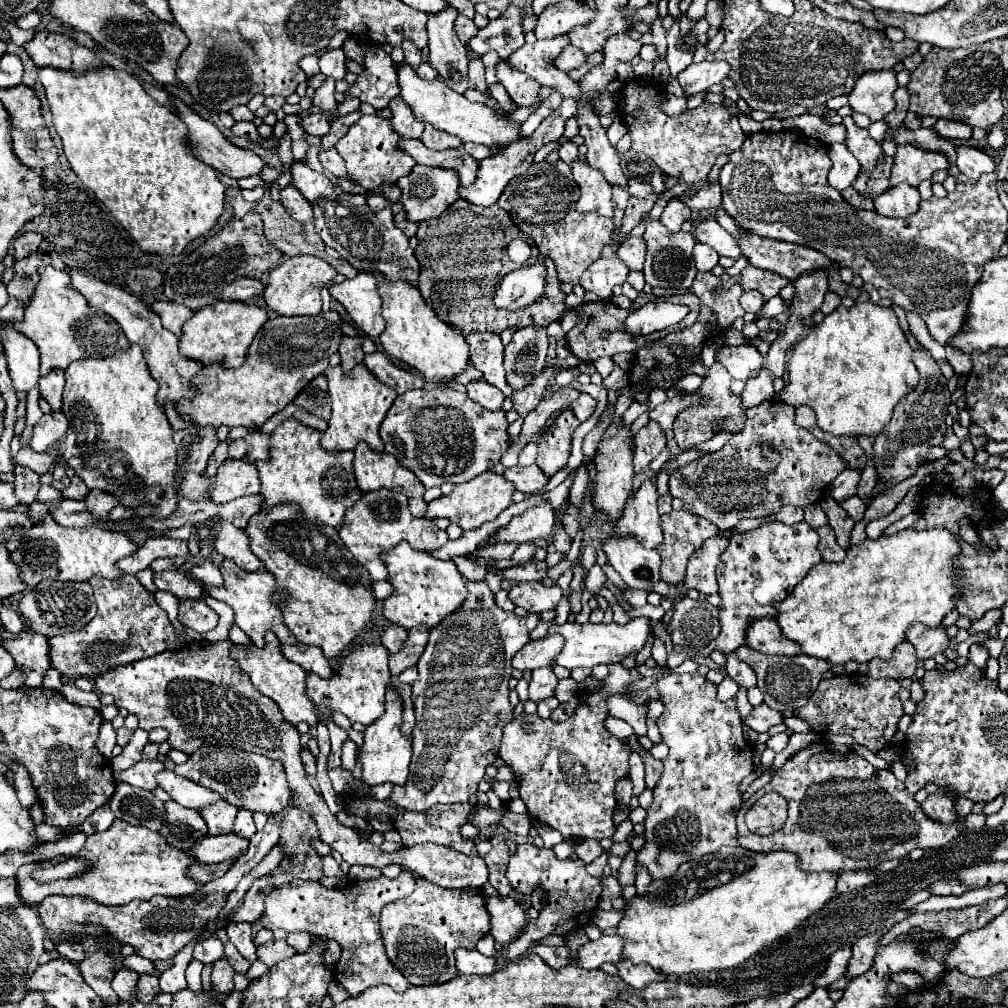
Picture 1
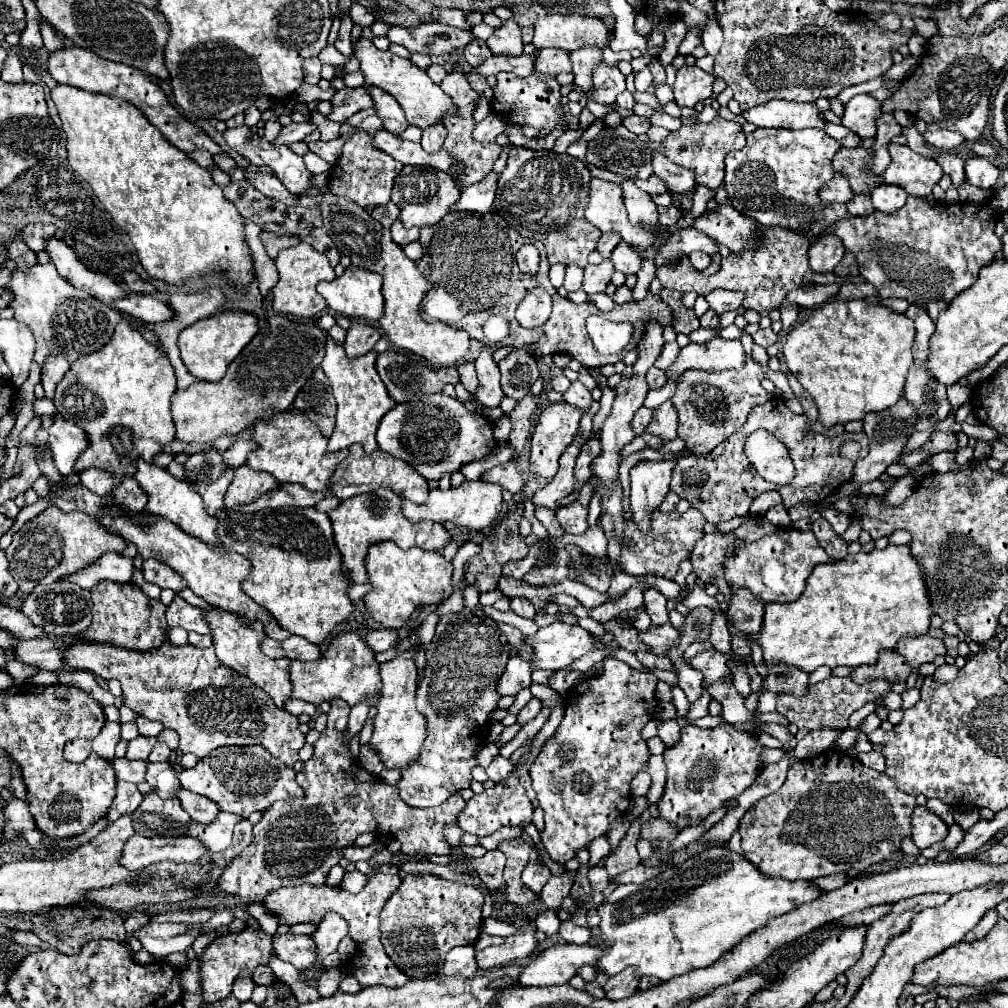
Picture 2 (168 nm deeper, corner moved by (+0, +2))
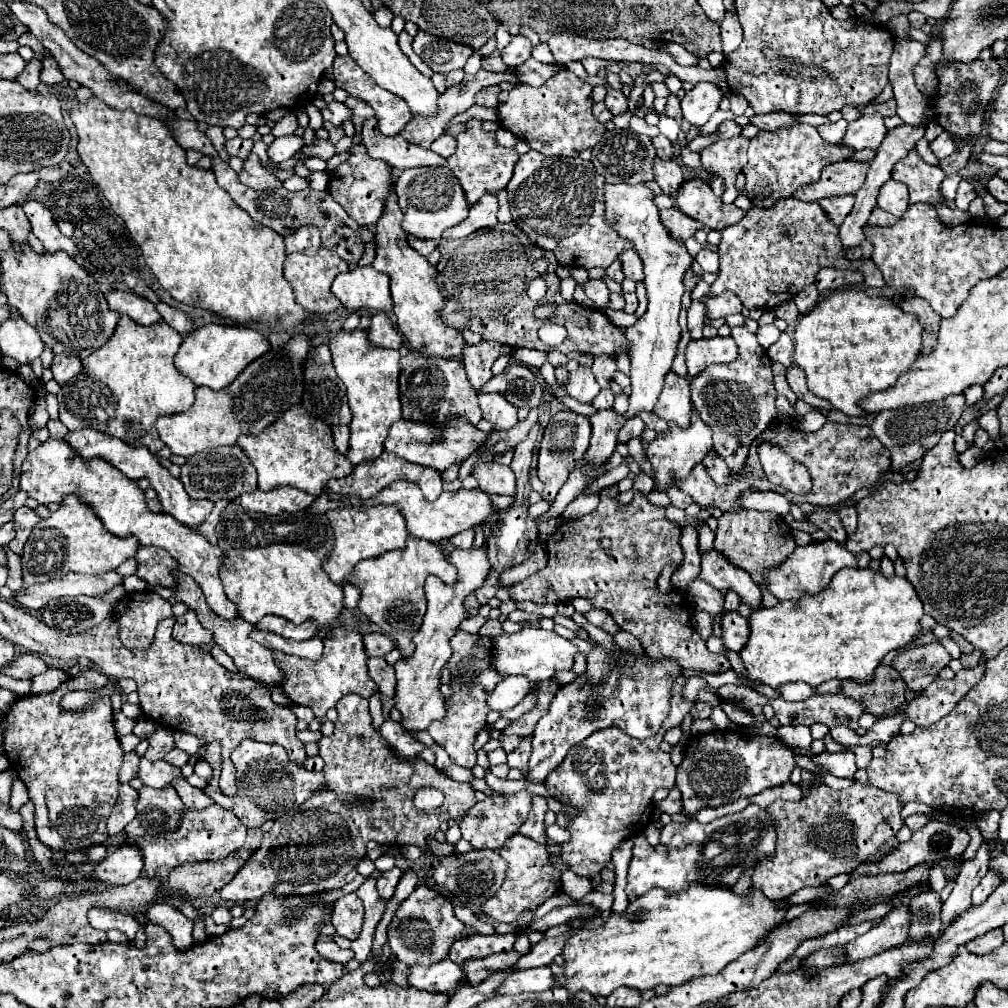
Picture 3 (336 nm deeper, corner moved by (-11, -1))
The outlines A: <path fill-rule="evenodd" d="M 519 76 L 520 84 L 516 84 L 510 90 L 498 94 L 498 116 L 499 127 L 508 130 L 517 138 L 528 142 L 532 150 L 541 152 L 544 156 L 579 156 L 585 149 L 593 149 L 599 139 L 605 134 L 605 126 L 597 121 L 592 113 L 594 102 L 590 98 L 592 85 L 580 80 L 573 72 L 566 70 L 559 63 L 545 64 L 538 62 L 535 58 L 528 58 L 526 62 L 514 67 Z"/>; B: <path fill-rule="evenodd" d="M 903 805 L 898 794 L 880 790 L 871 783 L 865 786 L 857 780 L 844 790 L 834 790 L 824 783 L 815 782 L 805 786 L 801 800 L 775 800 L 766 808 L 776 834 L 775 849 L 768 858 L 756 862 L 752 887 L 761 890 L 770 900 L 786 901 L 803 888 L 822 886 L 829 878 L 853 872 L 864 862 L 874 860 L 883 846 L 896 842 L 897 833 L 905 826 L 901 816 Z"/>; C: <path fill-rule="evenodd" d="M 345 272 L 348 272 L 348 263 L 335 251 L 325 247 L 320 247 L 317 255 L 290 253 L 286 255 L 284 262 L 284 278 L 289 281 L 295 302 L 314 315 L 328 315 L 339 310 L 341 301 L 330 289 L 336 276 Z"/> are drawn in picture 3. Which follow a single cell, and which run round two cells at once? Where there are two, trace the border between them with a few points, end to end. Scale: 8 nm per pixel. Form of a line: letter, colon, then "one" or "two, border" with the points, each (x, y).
A: two, border (565, 69), (538, 86), (524, 82), (520, 83)
B: one
C: one

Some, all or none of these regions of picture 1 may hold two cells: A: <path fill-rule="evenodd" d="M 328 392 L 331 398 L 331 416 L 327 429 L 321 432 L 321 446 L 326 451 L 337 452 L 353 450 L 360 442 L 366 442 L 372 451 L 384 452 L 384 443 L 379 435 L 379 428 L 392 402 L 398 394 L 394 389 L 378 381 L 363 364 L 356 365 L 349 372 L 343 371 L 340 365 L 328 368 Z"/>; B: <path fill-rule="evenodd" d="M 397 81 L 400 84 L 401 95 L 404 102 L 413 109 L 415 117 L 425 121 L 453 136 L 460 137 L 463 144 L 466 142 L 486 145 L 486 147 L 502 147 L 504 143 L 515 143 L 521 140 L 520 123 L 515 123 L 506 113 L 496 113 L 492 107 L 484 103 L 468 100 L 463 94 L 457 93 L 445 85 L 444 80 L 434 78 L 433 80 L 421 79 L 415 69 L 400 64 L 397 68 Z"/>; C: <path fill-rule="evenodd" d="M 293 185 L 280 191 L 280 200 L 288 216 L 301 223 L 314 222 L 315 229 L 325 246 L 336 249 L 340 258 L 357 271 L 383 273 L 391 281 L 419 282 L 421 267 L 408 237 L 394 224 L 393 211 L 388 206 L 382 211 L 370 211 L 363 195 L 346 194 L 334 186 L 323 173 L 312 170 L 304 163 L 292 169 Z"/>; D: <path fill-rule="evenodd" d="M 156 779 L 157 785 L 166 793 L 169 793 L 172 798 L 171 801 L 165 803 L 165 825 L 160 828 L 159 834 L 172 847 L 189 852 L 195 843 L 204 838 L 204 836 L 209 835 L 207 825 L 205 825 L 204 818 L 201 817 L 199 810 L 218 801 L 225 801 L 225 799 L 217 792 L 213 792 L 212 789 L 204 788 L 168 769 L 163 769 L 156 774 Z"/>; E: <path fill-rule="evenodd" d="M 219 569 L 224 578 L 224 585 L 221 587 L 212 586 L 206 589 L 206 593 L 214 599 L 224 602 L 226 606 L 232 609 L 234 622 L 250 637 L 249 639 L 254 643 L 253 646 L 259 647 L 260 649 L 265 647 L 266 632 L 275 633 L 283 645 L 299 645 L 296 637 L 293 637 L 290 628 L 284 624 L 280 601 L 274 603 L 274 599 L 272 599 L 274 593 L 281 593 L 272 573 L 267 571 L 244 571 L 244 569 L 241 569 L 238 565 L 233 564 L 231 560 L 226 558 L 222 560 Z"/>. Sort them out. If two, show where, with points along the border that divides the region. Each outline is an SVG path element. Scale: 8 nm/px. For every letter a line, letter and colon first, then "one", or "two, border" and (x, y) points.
A: one
B: one
C: two, border (292, 185), (308, 202), (314, 221)
D: two, border (172, 800), (183, 806), (198, 810)
E: one

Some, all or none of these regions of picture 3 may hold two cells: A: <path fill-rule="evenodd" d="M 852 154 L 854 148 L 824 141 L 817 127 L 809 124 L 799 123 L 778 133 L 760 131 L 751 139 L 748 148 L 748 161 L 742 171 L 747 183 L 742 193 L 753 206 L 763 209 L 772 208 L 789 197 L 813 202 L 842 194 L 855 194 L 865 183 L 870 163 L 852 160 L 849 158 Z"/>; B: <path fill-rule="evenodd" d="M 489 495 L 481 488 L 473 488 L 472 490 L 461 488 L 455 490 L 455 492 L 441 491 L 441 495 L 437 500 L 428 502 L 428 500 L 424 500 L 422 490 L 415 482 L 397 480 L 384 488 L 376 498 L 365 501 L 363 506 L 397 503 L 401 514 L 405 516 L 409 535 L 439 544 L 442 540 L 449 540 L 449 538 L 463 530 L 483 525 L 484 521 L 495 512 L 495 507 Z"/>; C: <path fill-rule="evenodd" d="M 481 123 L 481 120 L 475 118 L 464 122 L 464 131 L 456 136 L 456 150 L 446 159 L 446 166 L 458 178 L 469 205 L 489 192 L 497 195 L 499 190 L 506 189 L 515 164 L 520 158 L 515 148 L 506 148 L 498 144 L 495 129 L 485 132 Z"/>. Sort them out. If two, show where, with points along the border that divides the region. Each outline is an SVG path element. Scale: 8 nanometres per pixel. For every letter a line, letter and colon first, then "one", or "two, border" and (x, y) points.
A: two, border (848, 158), (827, 165), (821, 171), (818, 180), (804, 185), (794, 196)
B: one
C: one

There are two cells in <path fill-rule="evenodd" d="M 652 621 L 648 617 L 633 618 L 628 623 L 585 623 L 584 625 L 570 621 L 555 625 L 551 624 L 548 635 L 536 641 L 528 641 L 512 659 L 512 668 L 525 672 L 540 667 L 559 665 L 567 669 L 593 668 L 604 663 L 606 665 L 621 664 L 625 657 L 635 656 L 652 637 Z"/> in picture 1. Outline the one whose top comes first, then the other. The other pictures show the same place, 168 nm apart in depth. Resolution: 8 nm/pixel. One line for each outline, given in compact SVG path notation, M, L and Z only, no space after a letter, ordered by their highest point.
M648 617L633 618L624 625L614 622L609 623L609 625L606 625L606 623L594 625L590 622L582 625L570 621L561 625L551 624L548 634L557 633L564 636L565 639L564 648L560 650L560 654L557 654L553 664L567 669L593 668L601 663L606 665L621 664L622 659L625 657L635 656L640 653L642 647L652 637L652 631L652 621Z
M548 634L542 639L528 641L524 647L521 647L512 659L512 668L525 672L540 667L553 666L557 654L564 648L564 636L560 634Z

